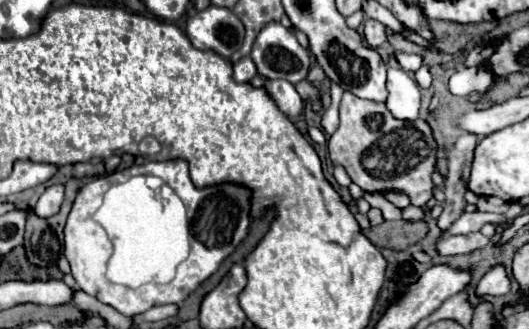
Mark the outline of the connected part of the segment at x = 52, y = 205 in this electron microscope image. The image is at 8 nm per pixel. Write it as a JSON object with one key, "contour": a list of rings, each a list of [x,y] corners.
{"contour":[[[52,185],[40,195],[32,213],[42,217],[42,219],[48,219],[48,217],[58,213],[58,209],[62,205],[62,199],[64,199],[64,185]]]}

